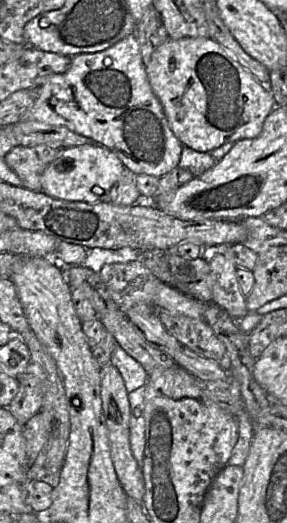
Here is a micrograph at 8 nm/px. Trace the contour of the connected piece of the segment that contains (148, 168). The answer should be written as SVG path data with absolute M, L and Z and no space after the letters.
M134 34L103 51L72 56L64 73L53 75L42 84L22 121L61 126L88 137L115 153L124 167L136 175L161 177L174 170L178 167L184 146L172 131L161 103L151 90Z

